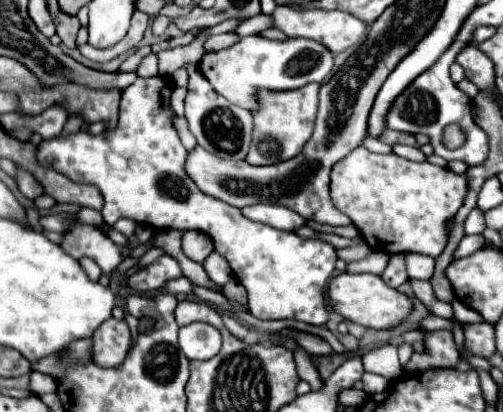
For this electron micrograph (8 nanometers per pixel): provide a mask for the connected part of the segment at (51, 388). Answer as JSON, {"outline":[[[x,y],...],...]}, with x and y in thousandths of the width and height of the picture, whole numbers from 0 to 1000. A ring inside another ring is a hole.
{"outline":[[[80,903],[76,908],[64,908],[60,917],[60,951],[83,961],[91,951],[111,951],[111,932],[99,922],[99,913],[83,913]]]}

